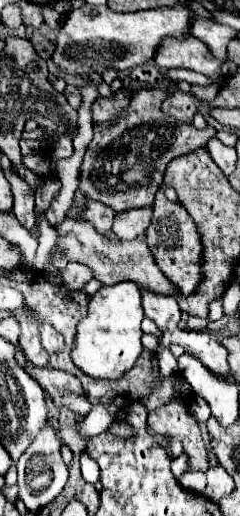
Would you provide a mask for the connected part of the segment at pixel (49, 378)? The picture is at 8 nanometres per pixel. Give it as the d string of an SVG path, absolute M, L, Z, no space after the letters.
M19 353L19 363L27 367L27 373L35 381L39 381L47 397L55 401L59 407L69 407L71 411L81 413L81 415L87 415L91 411L91 403L85 397L81 381L75 375L65 373L65 371L53 371L53 369L37 369L25 361L23 353Z

